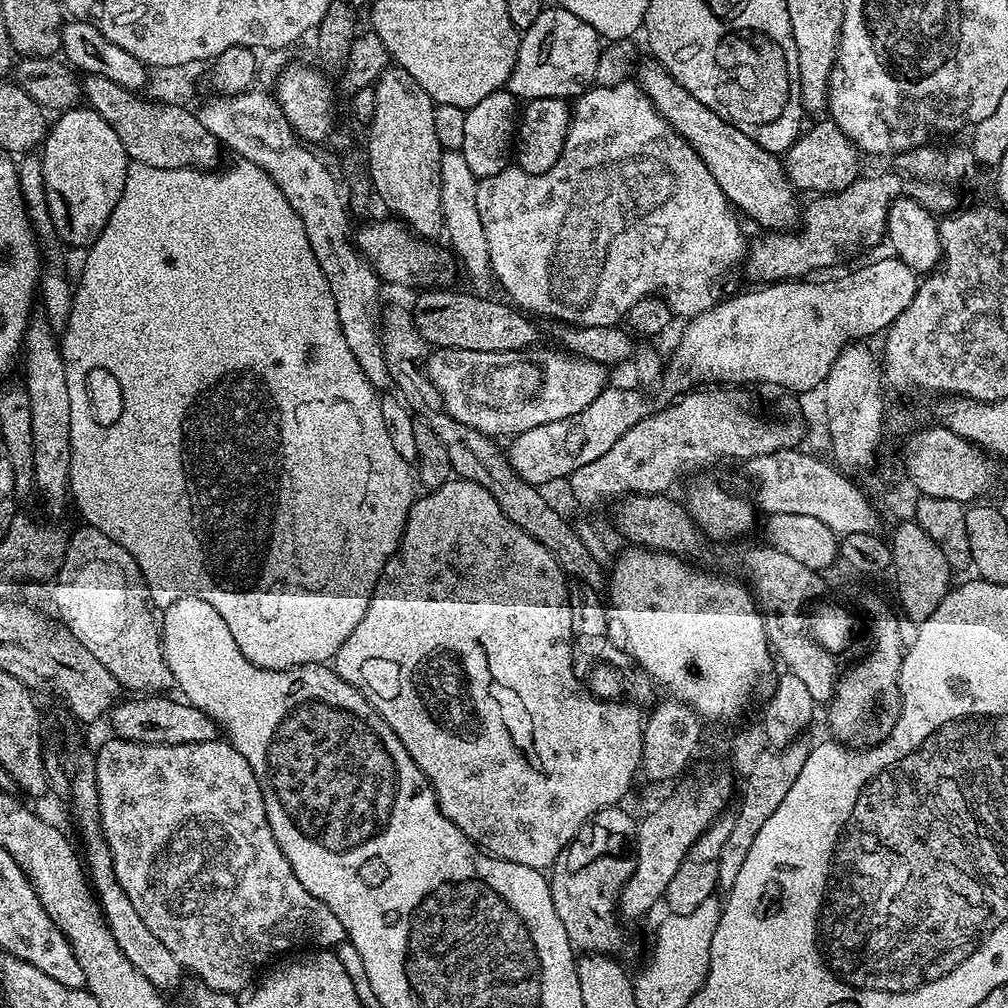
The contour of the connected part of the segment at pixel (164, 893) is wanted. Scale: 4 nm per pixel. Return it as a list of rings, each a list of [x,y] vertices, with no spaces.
[[[220,738],[210,742],[175,744],[174,746],[135,744],[129,740],[111,739],[94,752],[98,802],[100,803],[100,831],[104,841],[110,846],[112,869],[122,890],[126,890],[126,898],[130,898],[134,910],[138,910],[142,922],[150,926],[150,934],[154,934],[158,942],[162,942],[162,946],[166,946],[166,950],[174,954],[181,969],[188,971],[189,968],[200,979],[197,981],[203,987],[215,992],[238,994],[257,979],[258,973],[269,961],[281,954],[288,954],[293,950],[304,950],[309,945],[316,950],[332,950],[337,944],[345,943],[344,927],[342,922],[338,922],[338,918],[335,917],[334,910],[330,910],[326,902],[314,898],[314,894],[310,894],[310,890],[306,890],[306,886],[298,882],[290,862],[286,862],[286,854],[282,854],[278,842],[274,842],[274,834],[268,825],[258,778],[254,778],[254,770],[250,770],[250,762],[246,762],[246,758],[242,758],[242,754],[238,754],[236,748]]]

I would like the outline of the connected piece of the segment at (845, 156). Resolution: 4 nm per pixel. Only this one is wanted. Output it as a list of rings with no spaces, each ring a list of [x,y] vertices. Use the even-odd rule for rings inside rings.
[[[823,118],[812,129],[801,134],[783,157],[784,171],[792,187],[801,193],[835,194],[850,186],[861,175],[858,151],[852,140],[846,136],[834,121]]]

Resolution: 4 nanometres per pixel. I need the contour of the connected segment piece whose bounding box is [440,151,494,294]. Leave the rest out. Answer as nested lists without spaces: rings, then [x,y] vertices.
[[[445,151],[443,155],[440,157],[440,193],[442,194],[442,214],[444,215],[444,232],[446,233],[446,236],[449,236],[450,239],[452,239],[452,248],[451,251],[454,253],[456,251],[456,256],[458,259],[460,259],[460,264],[462,267],[464,267],[464,272],[466,275],[468,275],[468,284],[467,287],[471,289],[473,293],[476,294],[488,294],[491,292],[488,292],[492,288],[494,288],[494,277],[492,275],[492,263],[490,262],[490,246],[486,242],[486,230],[482,230],[482,217],[478,214],[478,190],[476,189],[476,182],[478,177],[472,173],[470,170],[469,164],[466,162],[466,158],[462,155],[460,152],[449,152]]]

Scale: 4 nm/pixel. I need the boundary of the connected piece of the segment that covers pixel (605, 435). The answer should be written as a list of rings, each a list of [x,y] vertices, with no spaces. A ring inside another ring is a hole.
[[[605,387],[603,392],[578,414],[570,414],[570,418],[558,418],[558,422],[546,422],[542,426],[534,426],[534,430],[521,432],[506,448],[506,455],[512,469],[527,484],[545,486],[551,480],[567,481],[574,470],[582,470],[582,466],[594,462],[594,458],[602,458],[626,430],[638,426],[650,415],[649,397],[634,389],[618,389]]]

